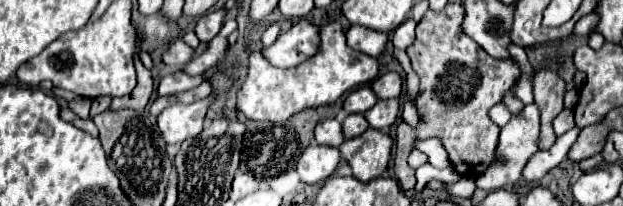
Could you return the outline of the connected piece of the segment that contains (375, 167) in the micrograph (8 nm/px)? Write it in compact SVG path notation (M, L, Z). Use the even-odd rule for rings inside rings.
M367 128L365 134L353 140L345 140L339 146L341 154L345 156L353 170L353 176L361 182L369 182L387 170L391 148L393 148L391 136L373 128Z

